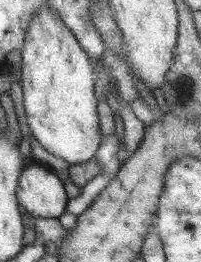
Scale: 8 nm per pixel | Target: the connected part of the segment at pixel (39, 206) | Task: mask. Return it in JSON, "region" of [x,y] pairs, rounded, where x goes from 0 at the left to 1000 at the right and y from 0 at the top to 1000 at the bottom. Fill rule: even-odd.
{"region":[[[144,618],[95,672],[85,752],[114,802],[189,832],[294,832],[328,805],[338,740],[294,664],[199,618]]]}

